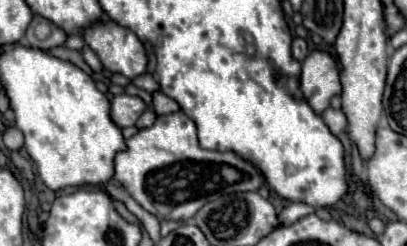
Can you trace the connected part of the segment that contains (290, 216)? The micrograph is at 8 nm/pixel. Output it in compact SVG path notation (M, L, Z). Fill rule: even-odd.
M292 202L278 214L278 220L280 220L280 224L294 224L296 220L300 220L312 212L314 212L312 206L306 206L304 202Z

